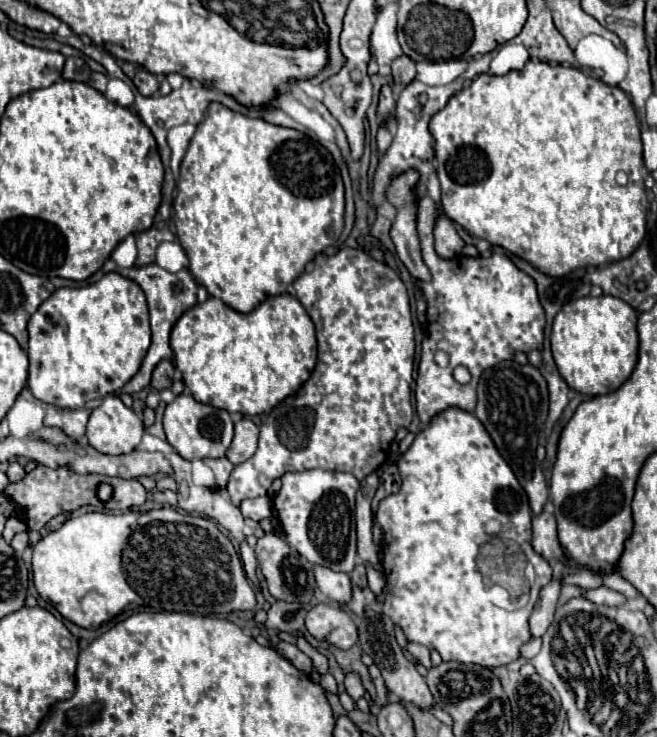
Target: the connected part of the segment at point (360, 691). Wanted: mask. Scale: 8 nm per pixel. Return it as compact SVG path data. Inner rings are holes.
M353 672L345 674L345 688L347 688L347 692L349 692L349 696L353 700L357 700L357 698L361 698L365 694L365 686L361 682L361 676L353 674Z

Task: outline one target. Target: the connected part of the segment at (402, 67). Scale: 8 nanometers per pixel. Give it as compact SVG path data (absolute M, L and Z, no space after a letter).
M407 56L397 58L397 60L391 64L391 70L393 70L393 80L395 80L395 84L399 84L399 86L407 86L409 82L415 80L415 74L417 74L415 62L411 62L411 58L407 58Z

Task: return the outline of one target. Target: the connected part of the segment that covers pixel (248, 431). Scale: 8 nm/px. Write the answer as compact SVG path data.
M241 418L239 422L235 422L235 436L227 450L229 462L241 464L247 458L251 458L257 450L257 436L259 436L259 428L251 418Z

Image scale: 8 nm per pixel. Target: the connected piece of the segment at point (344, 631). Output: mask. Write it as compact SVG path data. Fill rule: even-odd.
M317 604L309 610L305 626L311 636L325 640L339 650L347 650L357 642L357 626L351 616L335 606Z

